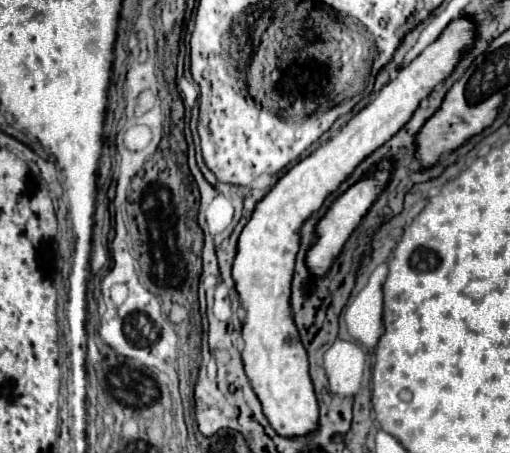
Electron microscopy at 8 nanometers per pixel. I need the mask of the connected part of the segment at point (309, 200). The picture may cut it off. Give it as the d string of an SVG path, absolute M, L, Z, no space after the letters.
M458 17L452 21L434 43L430 43L408 67L398 71L394 81L390 81L364 111L356 113L346 127L294 165L276 183L276 187L258 203L250 223L240 235L232 273L240 299L248 309L242 329L246 343L242 361L252 389L262 403L262 411L280 437L306 437L318 429L320 417L308 375L308 355L290 315L290 281L298 253L298 231L364 157L404 127L418 103L454 71L458 59L472 47L474 35L474 23L470 19Z

